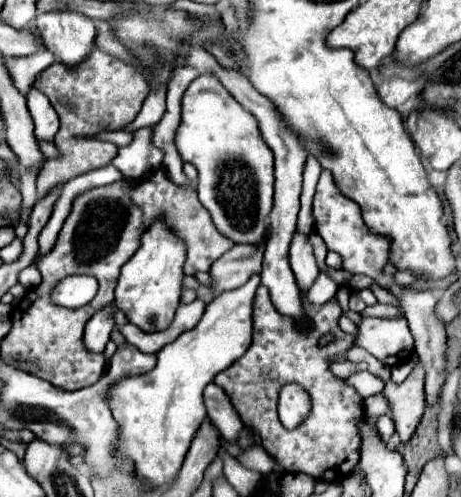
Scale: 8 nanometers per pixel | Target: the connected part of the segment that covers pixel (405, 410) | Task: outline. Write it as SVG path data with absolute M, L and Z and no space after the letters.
M419 363L411 375L401 383L387 383L383 395L389 401L389 417L395 423L395 437L399 443L407 443L417 425L421 423L425 411L425 395L423 395L423 381L425 381L425 367Z

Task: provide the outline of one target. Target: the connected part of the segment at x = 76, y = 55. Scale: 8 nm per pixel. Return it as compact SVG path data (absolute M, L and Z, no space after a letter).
M51 11L35 17L43 45L59 63L77 65L93 49L95 23L83 13Z

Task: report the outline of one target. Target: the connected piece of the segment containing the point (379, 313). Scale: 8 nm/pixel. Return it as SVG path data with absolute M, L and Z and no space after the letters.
M376 303L373 306L367 306L362 315L378 318L394 318L398 317L400 310L390 304Z

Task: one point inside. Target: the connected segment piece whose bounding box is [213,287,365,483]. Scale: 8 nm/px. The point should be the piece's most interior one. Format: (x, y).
(326, 445)

